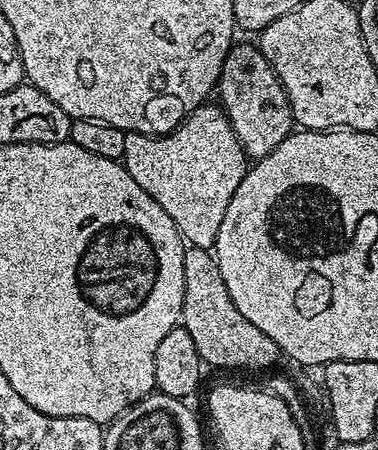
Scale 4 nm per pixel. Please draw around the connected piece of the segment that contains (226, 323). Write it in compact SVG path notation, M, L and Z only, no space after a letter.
M188 248L183 255L185 263L185 299L183 300L182 328L189 331L193 343L199 352L199 358L208 366L216 365L219 369L271 369L281 354L277 343L257 331L241 311L229 299L225 279L217 267L212 250Z

